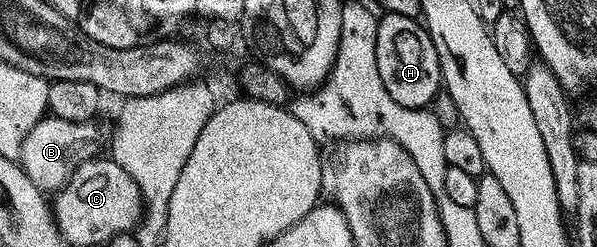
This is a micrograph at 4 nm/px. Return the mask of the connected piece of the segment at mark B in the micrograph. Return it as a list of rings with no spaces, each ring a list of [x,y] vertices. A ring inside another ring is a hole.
[[[43,116],[30,130],[25,131],[22,142],[22,171],[44,192],[57,192],[70,179],[72,172],[90,158],[99,157],[98,145],[102,134],[94,122],[73,122],[53,116]]]

